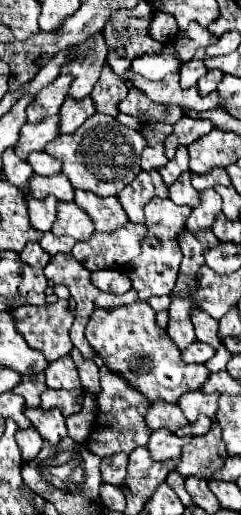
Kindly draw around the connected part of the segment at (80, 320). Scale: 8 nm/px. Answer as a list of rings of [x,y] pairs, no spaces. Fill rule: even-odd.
[[[55,254],[51,258],[51,262],[45,266],[45,276],[47,280],[51,280],[53,284],[63,284],[69,288],[71,292],[71,298],[77,302],[77,308],[75,308],[75,322],[69,330],[69,336],[71,336],[71,342],[81,348],[81,352],[85,354],[85,348],[89,350],[89,354],[85,354],[85,358],[93,358],[93,348],[91,344],[87,342],[85,338],[85,326],[89,322],[89,316],[93,314],[93,310],[97,308],[113,308],[117,304],[133,304],[137,300],[137,292],[135,290],[129,290],[125,294],[109,294],[109,292],[101,292],[97,290],[93,284],[91,284],[91,278],[89,278],[89,270],[85,270],[85,266],[81,266],[81,262],[77,262],[77,258],[73,258],[73,254]]]

